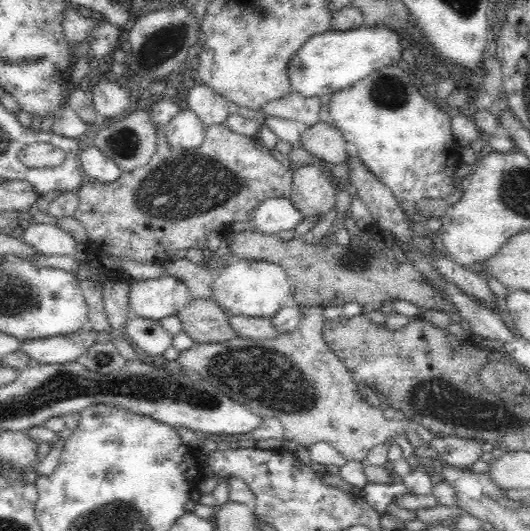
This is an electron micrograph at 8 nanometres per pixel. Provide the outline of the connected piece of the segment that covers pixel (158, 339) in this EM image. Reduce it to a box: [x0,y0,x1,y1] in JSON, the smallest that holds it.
[122,314,173,358]

